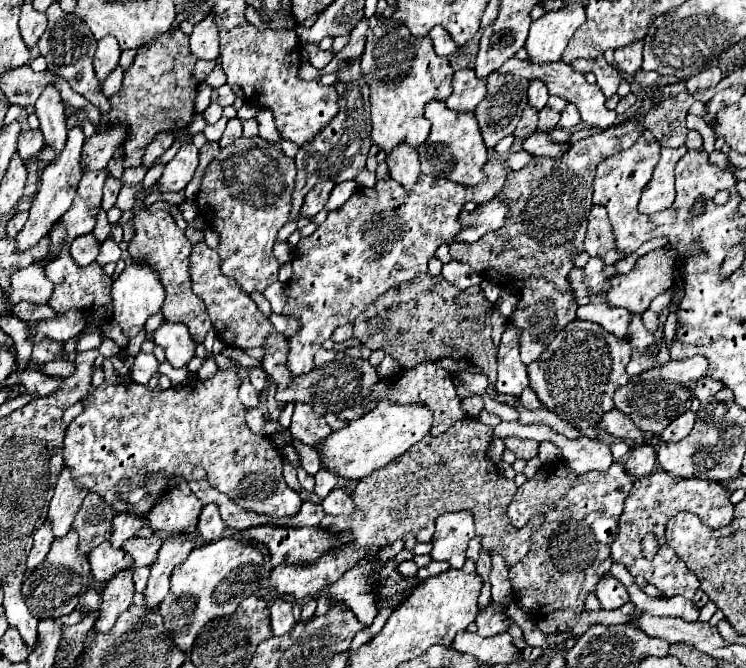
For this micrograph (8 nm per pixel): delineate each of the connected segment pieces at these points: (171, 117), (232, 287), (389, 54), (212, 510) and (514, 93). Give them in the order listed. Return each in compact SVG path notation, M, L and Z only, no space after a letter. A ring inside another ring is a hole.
M180 28L172 34L166 32L152 44L144 44L144 48L138 50L134 64L124 72L120 92L110 96L110 112L102 114L100 118L100 124L106 128L120 124L128 130L122 144L124 168L136 168L142 164L144 150L156 134L178 132L194 120L194 100L198 88L194 78L194 64L196 56L192 56L188 36Z
M204 240L194 244L190 256L190 278L192 278L192 292L206 304L206 312L212 320L216 336L230 348L254 348L262 346L266 336L272 334L272 324L268 316L264 316L254 300L236 284L234 278L220 272L220 256L216 250L210 250Z
M376 26L366 32L366 50L360 68L364 82L370 86L374 144L384 152L390 152L400 142L420 146L430 132L424 106L430 100L446 100L452 94L454 70L448 58L434 52L428 36L416 38L404 26Z
M206 504L202 514L200 514L200 520L198 520L198 536L206 542L212 542L212 540L222 538L224 530L226 530L226 526L222 524L218 506L216 504Z
M494 72L488 78L486 88L488 88L488 92L486 92L484 100L476 106L474 114L476 114L476 120L480 124L480 130L482 130L482 136L484 136L484 144L486 144L488 150L492 150L498 144L498 140L502 140L504 136L514 134L514 128L516 128L516 124L520 120L520 114L522 114L522 110L528 104L528 96L526 96L528 80L518 78L518 76L510 76L510 74Z

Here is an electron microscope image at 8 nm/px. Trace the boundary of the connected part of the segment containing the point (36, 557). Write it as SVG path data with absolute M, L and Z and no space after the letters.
M46 522L46 524L36 532L36 536L34 536L34 548L32 548L30 556L28 556L28 568L26 568L26 572L30 572L32 568L36 568L36 566L44 560L44 556L48 554L52 542L54 542L52 526Z

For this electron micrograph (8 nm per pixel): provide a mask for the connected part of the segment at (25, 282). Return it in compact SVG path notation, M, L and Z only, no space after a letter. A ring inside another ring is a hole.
M30 264L12 276L12 288L6 290L4 296L10 304L18 304L22 300L48 304L48 296L52 296L52 282L44 276L44 268L40 268L40 264Z

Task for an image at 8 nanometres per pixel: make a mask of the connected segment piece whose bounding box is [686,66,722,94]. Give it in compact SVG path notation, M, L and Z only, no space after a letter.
M708 68L696 76L692 76L688 82L686 82L686 88L688 88L688 94L694 94L698 90L706 90L706 88L712 88L716 86L718 82L722 80L722 72L720 68Z

